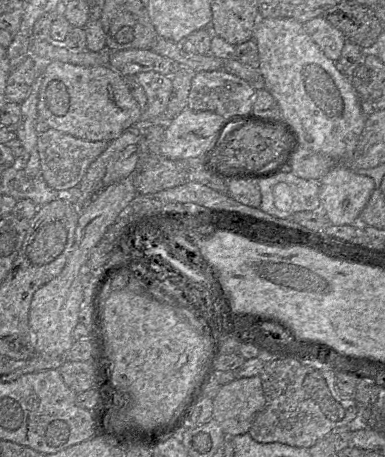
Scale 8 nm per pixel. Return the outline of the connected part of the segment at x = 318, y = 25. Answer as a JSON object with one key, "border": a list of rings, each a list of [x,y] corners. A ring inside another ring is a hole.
{"border":[[[323,16],[315,17],[306,22],[304,29],[327,58],[333,62],[338,61],[346,42],[340,30],[330,24]]]}

